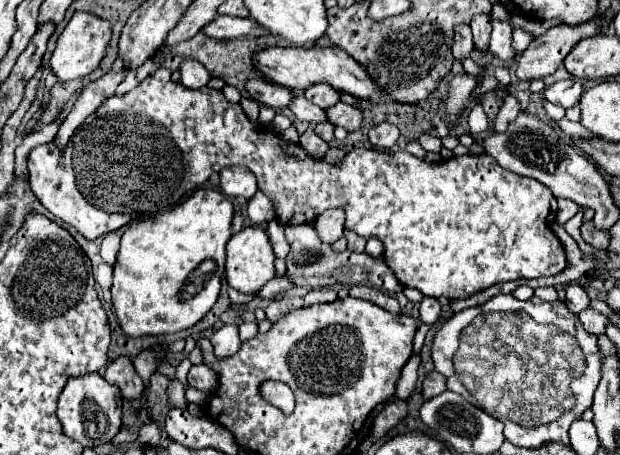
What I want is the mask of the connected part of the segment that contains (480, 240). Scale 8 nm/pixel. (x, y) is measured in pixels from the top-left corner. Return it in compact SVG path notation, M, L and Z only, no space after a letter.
M159 68L155 74L149 74L137 88L133 88L131 92L123 94L123 96L111 96L107 98L107 102L95 112L91 114L91 118L87 118L83 122L83 126L79 126L79 130L73 134L67 152L59 154L59 150L55 148L55 142L47 144L47 146L37 146L29 152L27 156L27 168L29 168L29 186L33 190L33 194L39 198L39 202L59 220L75 226L87 240L95 240L101 234L109 234L115 232L117 228L129 224L131 220L137 220L137 216L141 214L161 214L165 210L171 210L173 206L177 206L181 202L183 196L191 194L193 190L197 190L197 186L201 186L203 182L209 180L209 176L213 172L221 172L223 168L229 166L247 166L255 178L257 178L257 186L259 190L269 196L269 200L275 204L275 216L283 226L299 226L299 224L311 224L313 220L317 220L319 214L323 214L329 208L341 208L345 212L345 228L357 232L359 236L363 236L365 240L369 238L379 238L385 246L385 262L387 266L395 272L395 276L399 278L399 282L407 288L417 288L421 290L425 296L431 298L439 298L445 296L449 300L457 300L457 298L469 298L493 284L499 282L509 282L509 280L519 280L519 278L541 278L541 276L553 276L559 274L565 268L565 248L559 242L559 238L553 234L553 230L547 224L547 216L551 212L551 200L555 200L553 192L543 186L541 182L533 180L533 178L525 178L519 176L515 172L503 170L503 166L499 166L489 154L465 154L465 156L453 156L449 160L441 160L435 164L429 164L421 158L415 158L413 154L405 152L405 150L397 150L395 154L387 154L387 152L379 152L379 150L369 150L369 148L355 148L351 150L341 162L337 164L329 164L323 158L311 158L307 154L307 150L301 144L293 144L281 138L281 134L273 132L267 126L257 126L253 124L245 112L241 110L239 104L231 104L225 100L221 90L213 90L209 86L199 88L199 90L191 90L185 88L179 82L171 80L171 72L167 68Z

